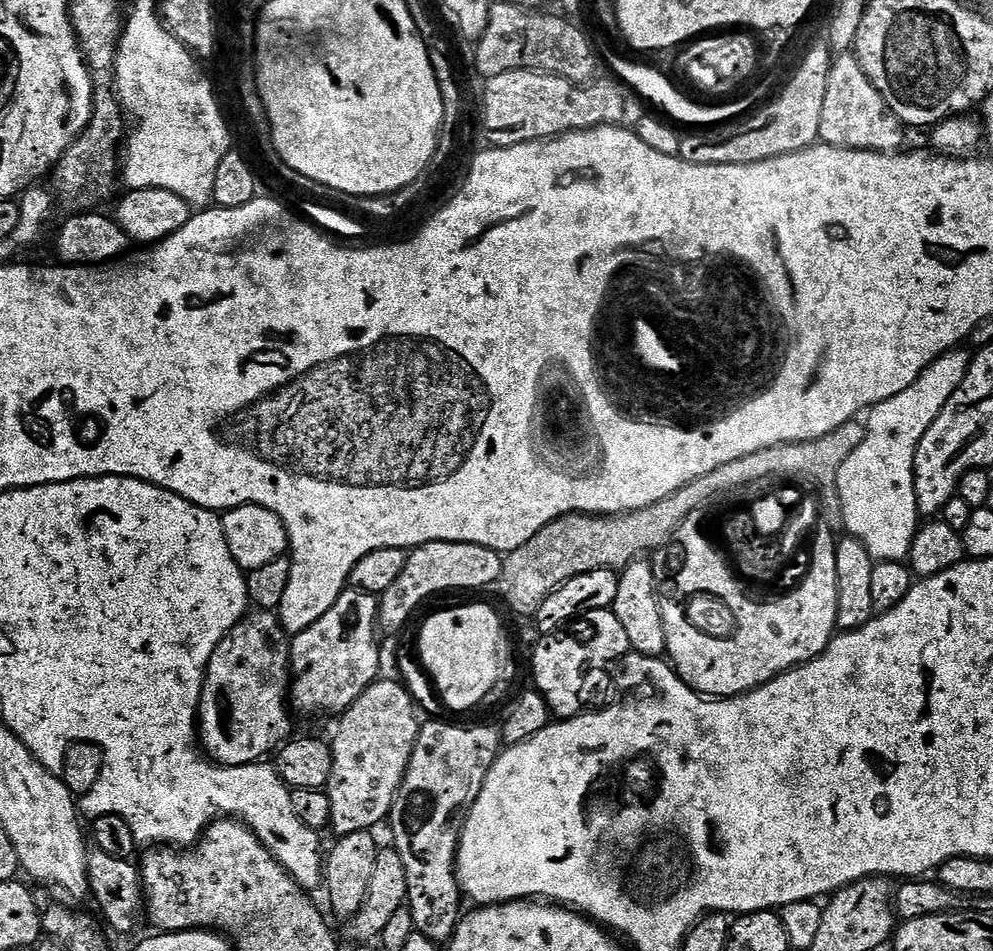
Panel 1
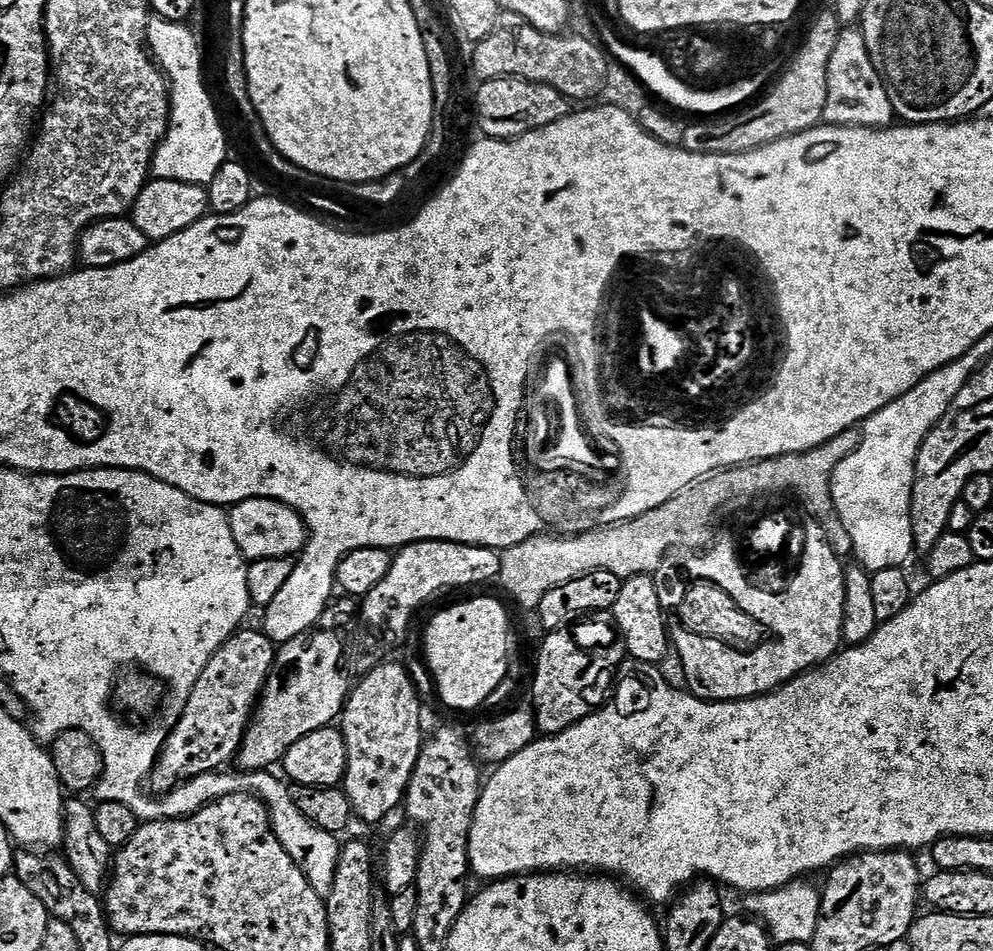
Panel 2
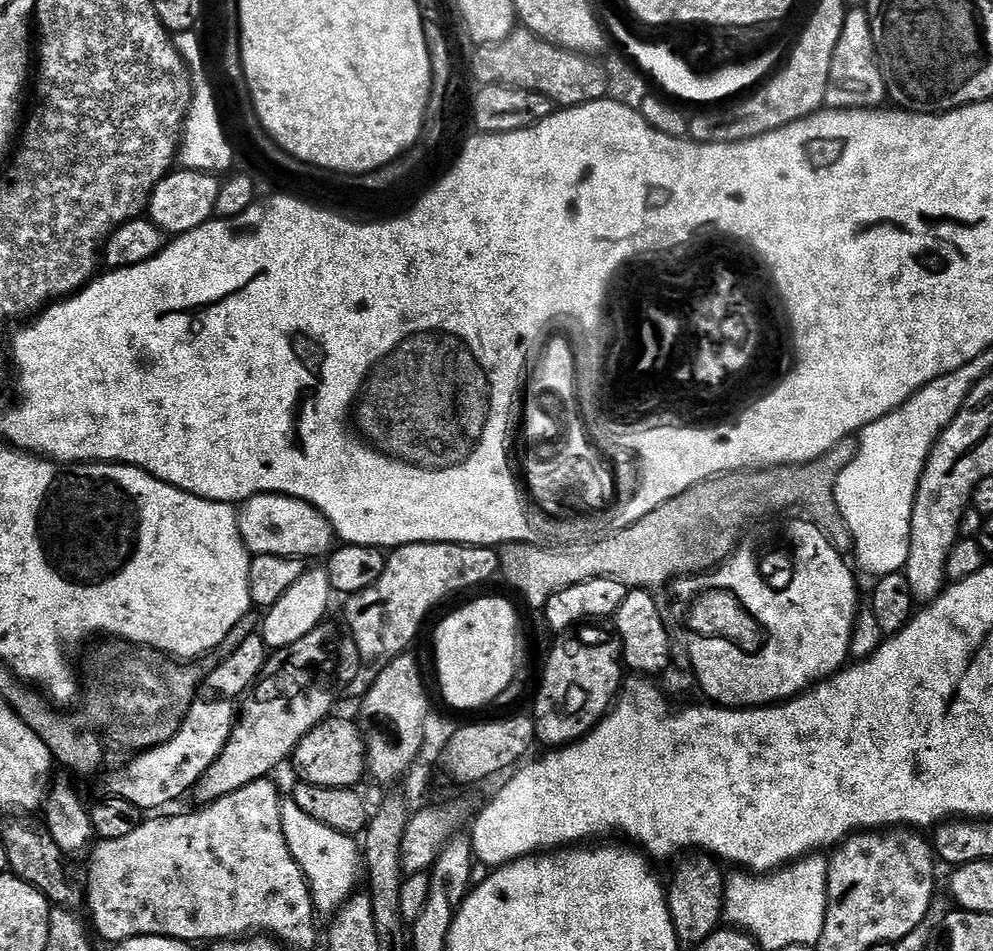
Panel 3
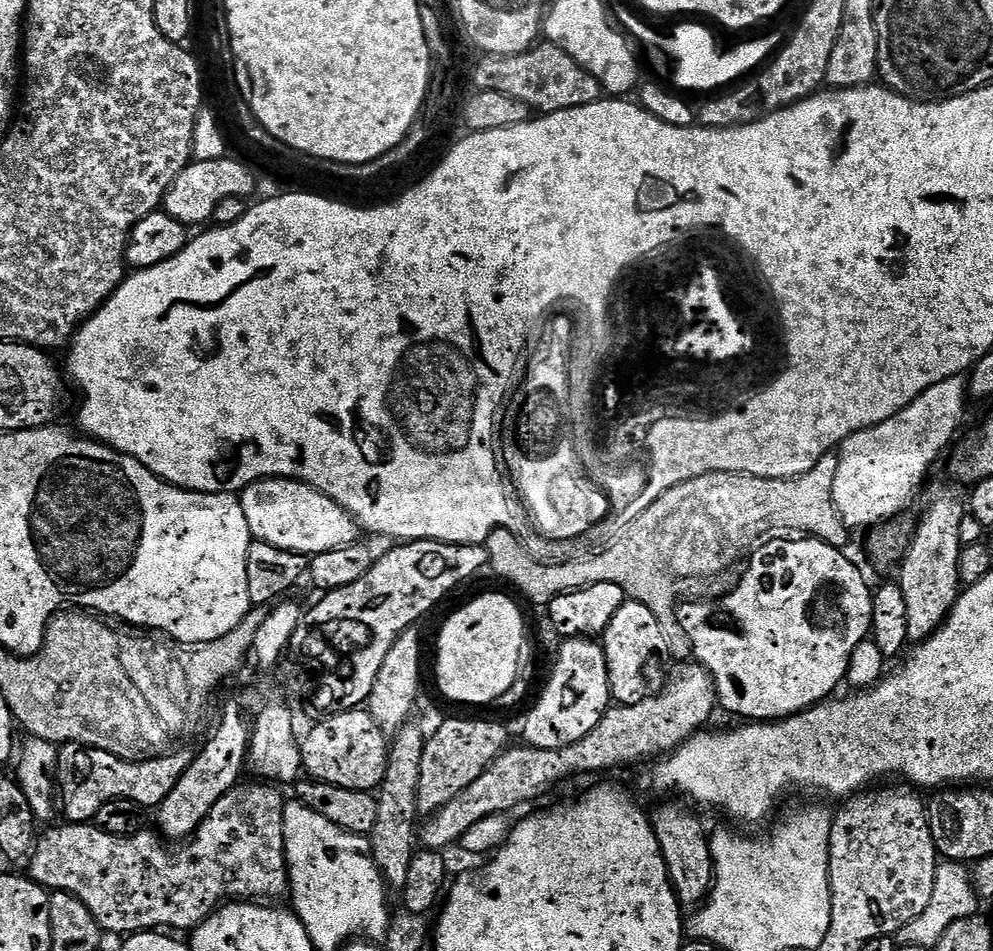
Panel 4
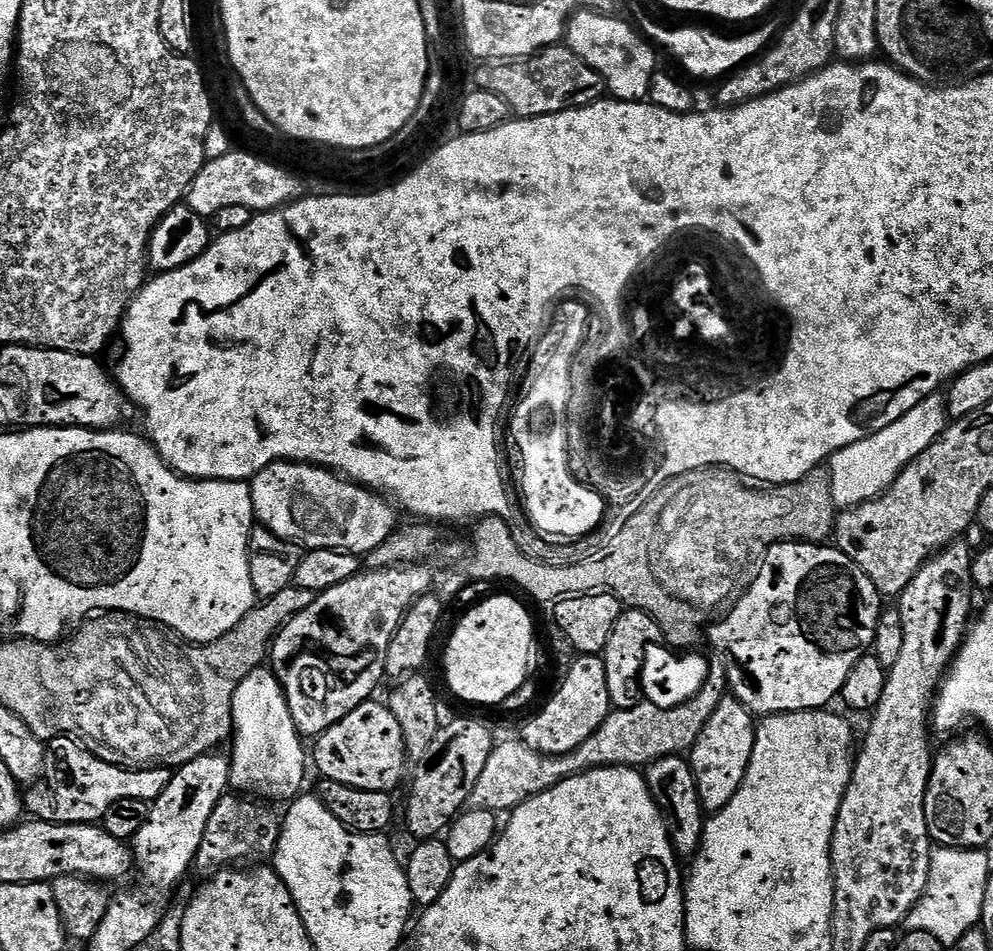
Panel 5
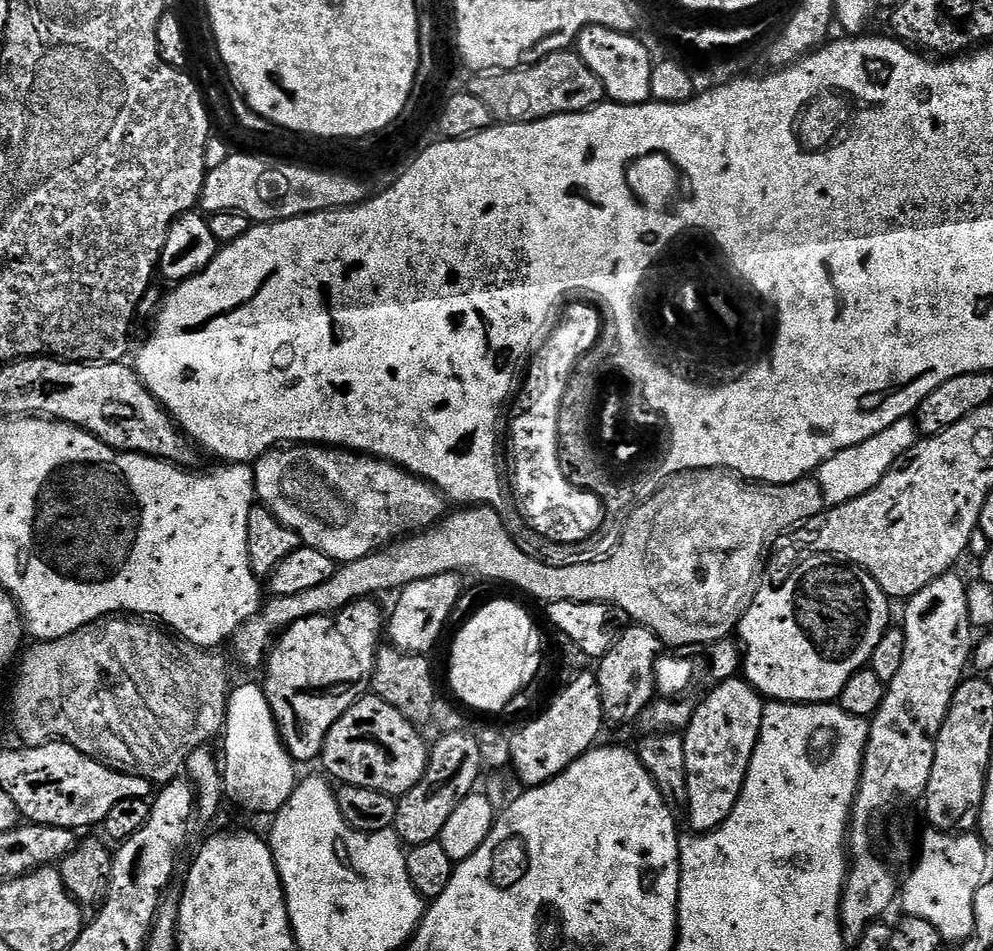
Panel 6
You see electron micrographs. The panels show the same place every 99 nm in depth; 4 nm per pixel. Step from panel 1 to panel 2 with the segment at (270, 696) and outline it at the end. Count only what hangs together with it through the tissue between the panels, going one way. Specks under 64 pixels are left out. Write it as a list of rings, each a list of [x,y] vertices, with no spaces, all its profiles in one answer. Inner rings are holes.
[[[247,628],[237,630],[212,655],[206,670],[202,670],[186,702],[186,710],[171,725],[160,758],[152,769],[153,793],[171,792],[177,784],[194,776],[216,772],[239,752],[248,722],[276,664],[277,649],[264,631]]]

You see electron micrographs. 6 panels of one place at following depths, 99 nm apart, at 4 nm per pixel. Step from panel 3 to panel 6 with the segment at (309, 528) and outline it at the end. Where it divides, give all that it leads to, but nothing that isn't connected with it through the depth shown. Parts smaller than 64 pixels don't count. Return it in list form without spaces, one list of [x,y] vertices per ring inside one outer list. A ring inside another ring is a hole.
[[[318,444],[280,446],[265,452],[255,461],[254,471],[259,503],[275,514],[283,524],[290,526],[290,530],[297,532],[307,547],[326,554],[340,564],[366,558],[366,554],[385,548],[386,545],[411,536],[414,532],[422,532],[432,527],[446,515],[444,493],[427,480],[405,472],[389,460],[365,456],[343,448]]]

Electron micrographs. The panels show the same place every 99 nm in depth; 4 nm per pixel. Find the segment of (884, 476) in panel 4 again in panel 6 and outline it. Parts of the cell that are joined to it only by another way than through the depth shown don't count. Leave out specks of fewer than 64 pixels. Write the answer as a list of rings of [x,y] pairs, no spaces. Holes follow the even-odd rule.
[[[905,418],[894,422],[894,426],[886,426],[882,434],[874,434],[874,438],[858,446],[850,446],[846,450],[835,452],[818,469],[818,479],[825,505],[845,504],[866,494],[874,486],[878,486],[878,482],[882,482],[882,478],[888,471],[916,445],[917,439],[918,429],[915,419]]]

